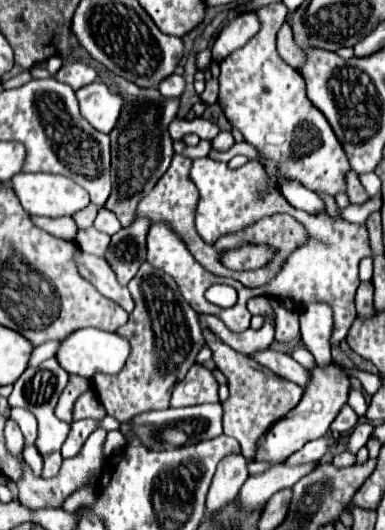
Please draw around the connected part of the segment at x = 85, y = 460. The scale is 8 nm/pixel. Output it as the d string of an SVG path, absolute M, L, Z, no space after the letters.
M97 428L91 432L91 436L87 438L85 446L79 450L77 456L73 458L67 458L63 462L63 468L61 468L61 474L51 478L51 480L45 480L45 478L37 478L31 474L29 466L25 466L25 474L21 478L21 482L17 482L17 488L19 488L19 502L23 506L27 506L29 510L41 510L41 508L61 508L63 500L67 496L71 496L75 490L79 490L81 486L89 486L91 478L93 476L99 476L101 472L101 466L103 466L103 442L105 442L105 436L107 436L107 430L103 428Z

